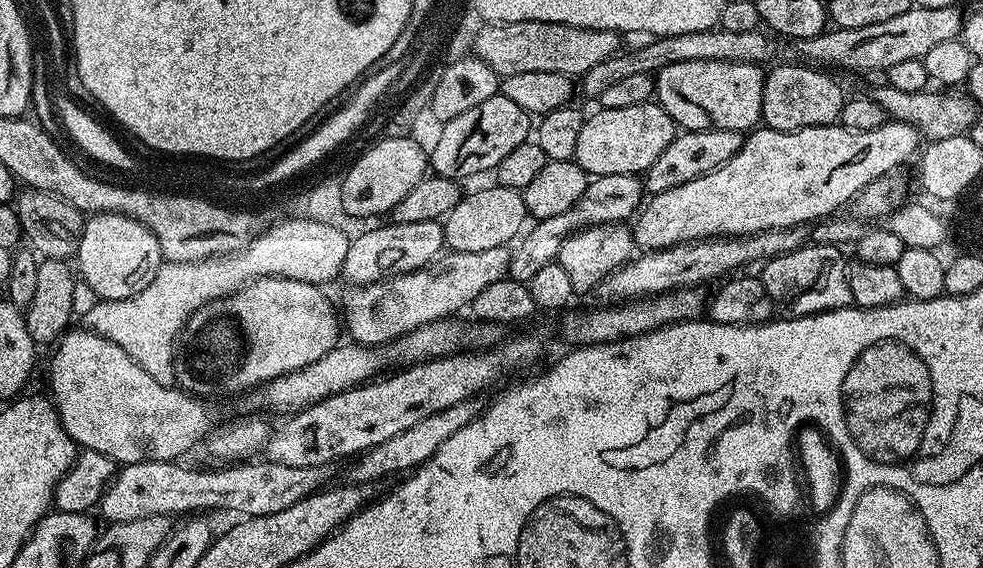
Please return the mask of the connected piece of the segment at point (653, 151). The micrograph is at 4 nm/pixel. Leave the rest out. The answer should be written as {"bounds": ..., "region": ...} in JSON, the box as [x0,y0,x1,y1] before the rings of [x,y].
{"bounds":[575,102,678,177],"region":[[[649,102],[642,106],[626,106],[623,110],[600,108],[589,115],[582,126],[582,134],[578,134],[578,150],[575,162],[589,177],[613,176],[626,174],[635,176],[643,174],[670,146],[670,142],[678,134],[678,126],[666,114],[659,103]]]}

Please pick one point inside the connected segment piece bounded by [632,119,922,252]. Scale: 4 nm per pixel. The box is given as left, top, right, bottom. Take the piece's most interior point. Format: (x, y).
(778, 179)

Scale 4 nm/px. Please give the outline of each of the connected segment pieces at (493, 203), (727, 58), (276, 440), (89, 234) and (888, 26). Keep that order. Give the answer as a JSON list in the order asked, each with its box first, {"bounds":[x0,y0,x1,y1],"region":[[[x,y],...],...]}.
[{"bounds":[442,187,529,251],"region":[[[491,187],[480,188],[469,196],[468,193],[461,195],[458,206],[454,206],[454,210],[450,210],[450,214],[444,217],[442,221],[444,243],[451,251],[494,250],[494,246],[511,245],[521,235],[525,227],[524,220],[529,219],[523,191],[515,188]]]},{"bounds":[578,28,777,102],"region":[[[707,28],[701,32],[690,34],[674,34],[673,36],[658,36],[647,41],[641,48],[633,52],[627,50],[606,58],[606,62],[598,62],[598,66],[586,70],[586,74],[579,77],[578,92],[592,102],[599,101],[600,96],[611,84],[619,82],[633,74],[652,76],[659,73],[661,68],[670,66],[674,62],[694,62],[695,60],[717,60],[718,62],[742,62],[743,64],[763,65],[764,60],[775,61],[777,41],[767,31],[757,30],[750,34],[730,34],[730,30]]]},{"bounds":[266,336,540,466],"region":[[[512,336],[509,338],[501,339],[500,343],[483,350],[466,350],[461,354],[455,356],[440,356],[436,360],[424,360],[421,364],[410,364],[401,367],[394,376],[375,379],[373,382],[367,384],[361,384],[359,388],[351,388],[345,392],[339,392],[337,396],[331,396],[325,400],[319,400],[317,404],[311,404],[308,408],[303,409],[295,414],[289,415],[288,420],[280,429],[273,431],[268,437],[268,443],[266,445],[267,459],[278,462],[282,466],[331,466],[335,460],[347,461],[349,458],[355,458],[360,453],[370,450],[374,446],[378,446],[378,442],[386,442],[386,438],[394,438],[394,434],[398,434],[401,430],[407,430],[409,426],[415,426],[416,423],[422,422],[422,418],[430,418],[430,414],[438,414],[438,410],[446,410],[446,406],[454,406],[458,402],[475,397],[475,392],[480,392],[483,388],[488,388],[495,382],[499,376],[504,376],[507,372],[512,372],[515,368],[520,368],[523,364],[532,364],[540,356],[540,340],[536,336]]]},{"bounds":[74,212,165,300],"region":[[[98,212],[85,219],[84,228],[80,231],[80,245],[76,247],[74,260],[78,265],[79,279],[85,280],[94,290],[96,297],[102,300],[125,300],[146,290],[146,286],[154,282],[154,274],[158,274],[161,264],[165,263],[162,250],[158,246],[158,238],[154,238],[154,234],[150,234],[150,230],[142,226],[142,222],[113,212]]]},{"bounds":[794,3,966,74],"region":[[[955,3],[950,6],[938,6],[938,10],[930,10],[929,8],[918,8],[913,7],[910,10],[906,10],[906,14],[898,14],[895,18],[890,18],[887,22],[874,22],[874,26],[858,26],[857,28],[838,28],[833,27],[831,30],[825,30],[822,34],[815,36],[814,38],[806,38],[805,40],[795,41],[794,48],[800,51],[799,59],[804,62],[811,62],[816,66],[823,66],[828,70],[836,70],[832,68],[846,68],[850,72],[860,72],[860,74],[866,74],[870,70],[875,68],[887,69],[890,66],[896,65],[898,62],[910,62],[911,60],[923,60],[924,55],[927,54],[933,46],[938,42],[950,42],[951,40],[957,39],[964,31],[964,21],[966,19],[965,13],[960,13],[959,7]]]}]

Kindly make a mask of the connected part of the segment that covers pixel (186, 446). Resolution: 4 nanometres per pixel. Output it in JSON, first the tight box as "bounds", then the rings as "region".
{"bounds":[48,326,217,466],"region":[[[83,326],[76,327],[65,332],[51,349],[48,384],[52,387],[50,399],[60,415],[61,426],[81,449],[106,454],[120,466],[147,460],[176,462],[213,431],[217,421],[215,410],[208,405],[211,403],[179,387],[154,382],[154,378],[150,378],[150,374],[146,374],[146,370],[142,370],[126,350],[122,350],[122,346],[114,346],[114,342]]]}

